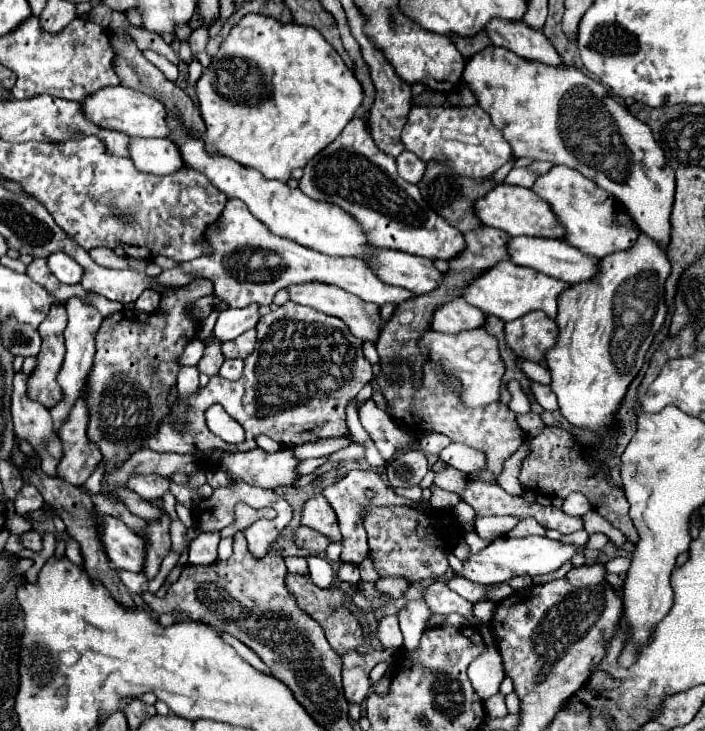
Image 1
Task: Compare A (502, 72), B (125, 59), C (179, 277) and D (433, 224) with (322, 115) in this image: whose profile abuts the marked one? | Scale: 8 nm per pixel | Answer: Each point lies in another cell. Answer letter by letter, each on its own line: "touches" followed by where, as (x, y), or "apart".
A: apart
B: touches (202, 119)
C: apart
D: touches (331, 141)

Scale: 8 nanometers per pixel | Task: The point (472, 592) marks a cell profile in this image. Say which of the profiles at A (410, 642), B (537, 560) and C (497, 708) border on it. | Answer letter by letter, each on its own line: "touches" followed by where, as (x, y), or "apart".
A: apart
B: touches (472, 580)
C: apart

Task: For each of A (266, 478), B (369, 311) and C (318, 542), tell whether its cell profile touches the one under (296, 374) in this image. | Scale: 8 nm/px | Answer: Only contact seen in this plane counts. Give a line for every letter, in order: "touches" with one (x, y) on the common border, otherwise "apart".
A: touches (227, 452)
B: touches (329, 315)
C: apart

